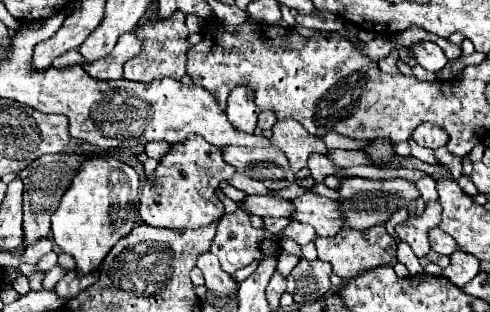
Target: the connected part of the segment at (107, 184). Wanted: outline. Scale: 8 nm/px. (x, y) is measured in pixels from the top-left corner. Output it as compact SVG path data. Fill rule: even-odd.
M91 158L81 164L69 190L63 194L59 208L51 214L53 242L75 258L77 272L87 276L99 268L107 252L125 238L137 220L139 204L139 176L137 172L117 160Z

